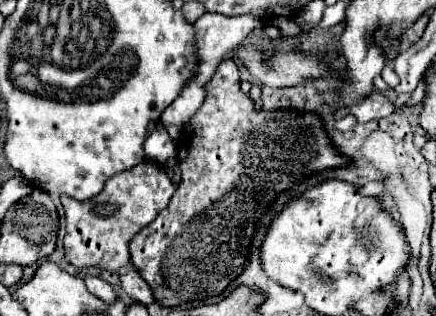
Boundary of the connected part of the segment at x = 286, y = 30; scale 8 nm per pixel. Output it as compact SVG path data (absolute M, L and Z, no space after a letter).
M279 16L272 19L271 24L277 27L282 37L297 36L301 34L301 28L295 24L293 18Z

